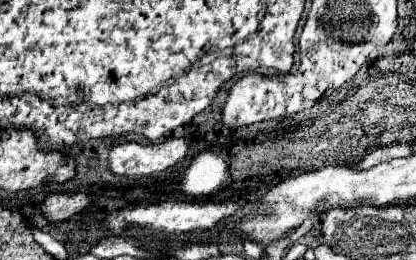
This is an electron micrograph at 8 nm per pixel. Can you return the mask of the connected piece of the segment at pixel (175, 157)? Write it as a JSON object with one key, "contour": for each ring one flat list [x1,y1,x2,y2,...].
{"contour":[[169,138,161,144,125,142,109,150,109,170,125,176,145,176,167,170,187,154,183,138]]}

